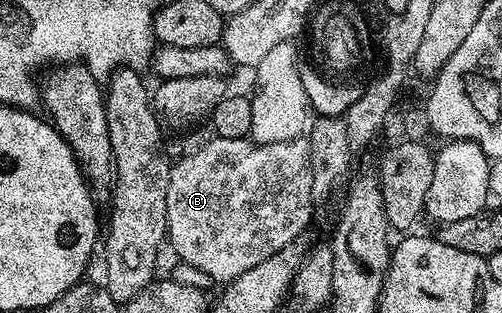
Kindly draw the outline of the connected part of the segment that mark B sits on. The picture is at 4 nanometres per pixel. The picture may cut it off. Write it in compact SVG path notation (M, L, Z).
M217 136L212 139L207 141L206 144L199 145L194 152L187 153L182 160L174 159L172 161L170 186L167 187L167 244L173 247L173 252L177 255L176 259L180 263L189 264L202 277L205 275L210 276L213 280L228 282L239 278L239 274L247 274L247 270L251 270L251 266L259 266L259 262L267 262L267 258L271 258L271 254L283 250L283 246L287 246L306 231L305 227L308 226L309 219L312 218L313 211L315 211L313 195L311 194L311 174L313 173L313 167L309 161L309 141L305 138L271 142L270 145L257 144L249 138L236 140L235 138Z

